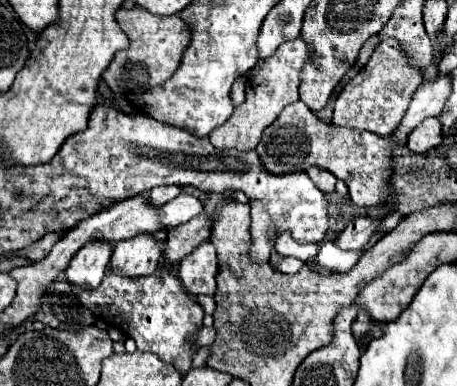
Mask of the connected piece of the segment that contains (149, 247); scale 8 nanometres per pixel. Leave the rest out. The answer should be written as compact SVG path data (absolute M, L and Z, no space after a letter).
M141 233L115 245L109 271L125 275L129 279L147 277L157 271L161 255L163 255L163 243L155 241L149 233Z

